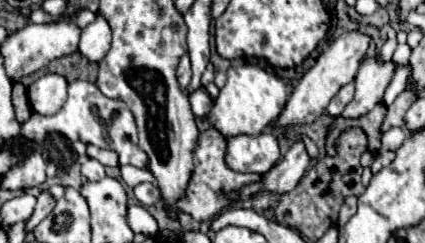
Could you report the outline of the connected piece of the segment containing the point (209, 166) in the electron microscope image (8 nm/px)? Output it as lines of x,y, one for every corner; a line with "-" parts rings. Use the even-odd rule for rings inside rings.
207,129
205,133
199,135
197,147
195,147
195,155
193,155
195,169
193,169
191,179
187,183
185,195
175,201
175,209
193,215
193,219
197,219
197,221
211,221
223,207
233,205
233,201
229,201
223,195
223,191
227,193
227,191
233,191
237,187
243,187
245,183
261,179
261,175
255,175
255,173
237,173
237,171
231,171
225,165
225,161
223,161
225,149
227,149
227,141
225,141
225,137
217,129

